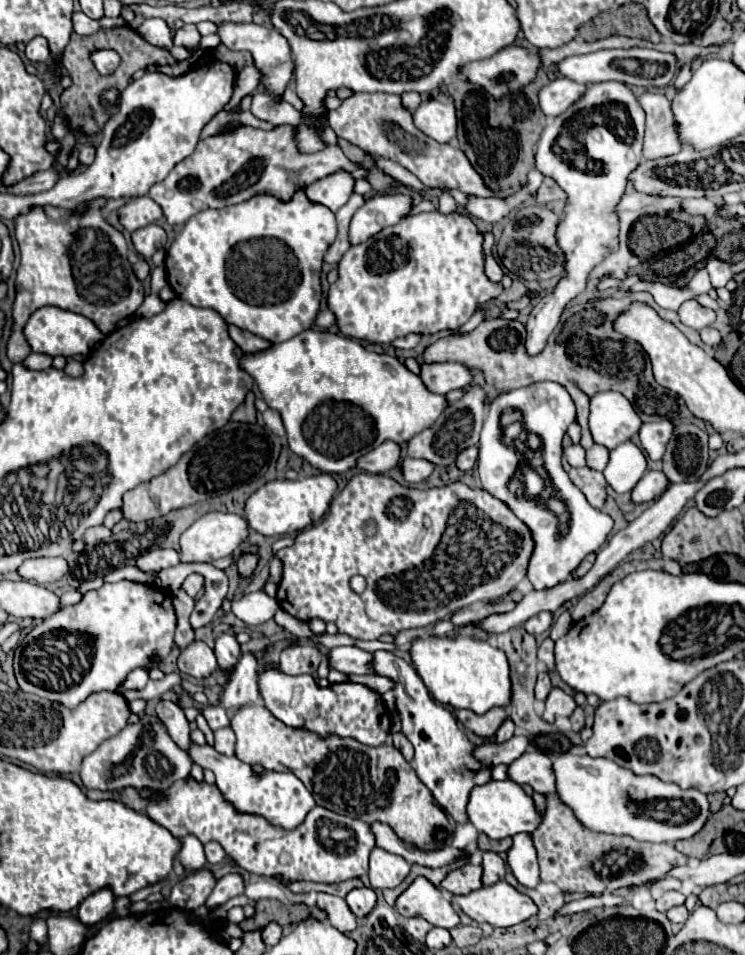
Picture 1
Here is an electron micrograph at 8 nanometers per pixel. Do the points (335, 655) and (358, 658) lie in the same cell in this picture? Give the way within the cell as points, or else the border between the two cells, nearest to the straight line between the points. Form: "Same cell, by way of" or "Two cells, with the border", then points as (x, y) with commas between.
Same cell, by way of (347, 655)

